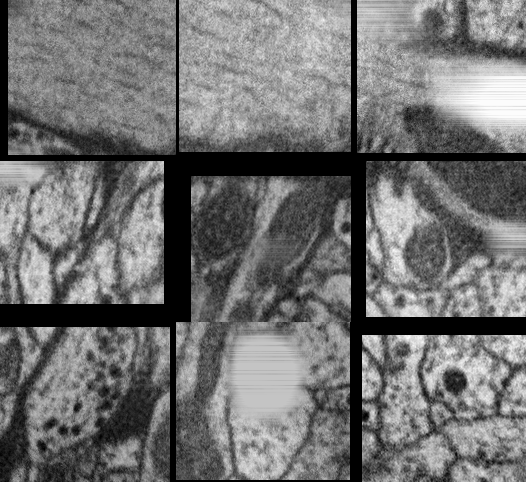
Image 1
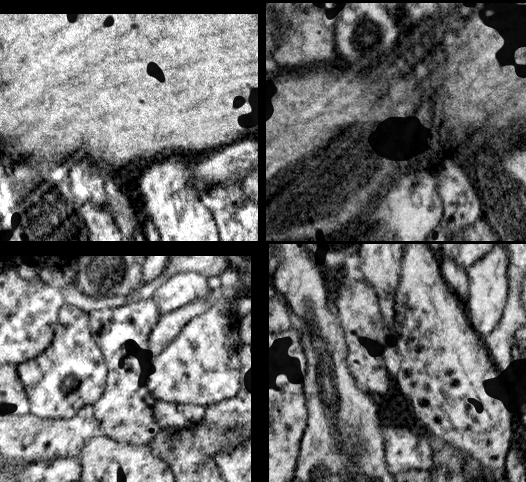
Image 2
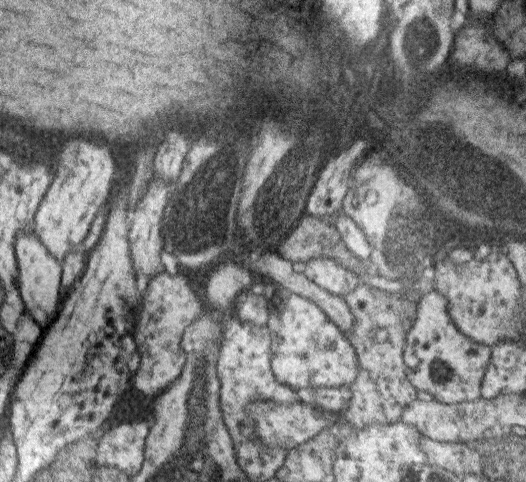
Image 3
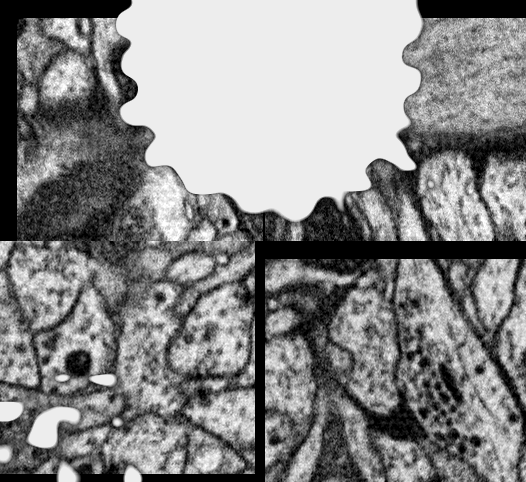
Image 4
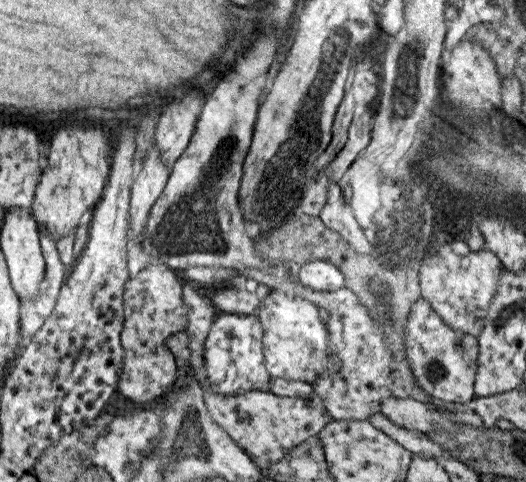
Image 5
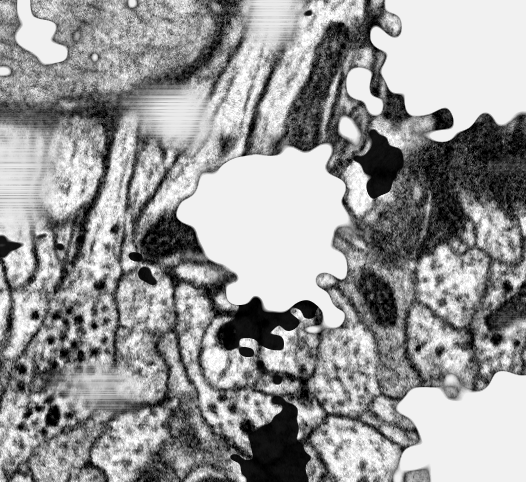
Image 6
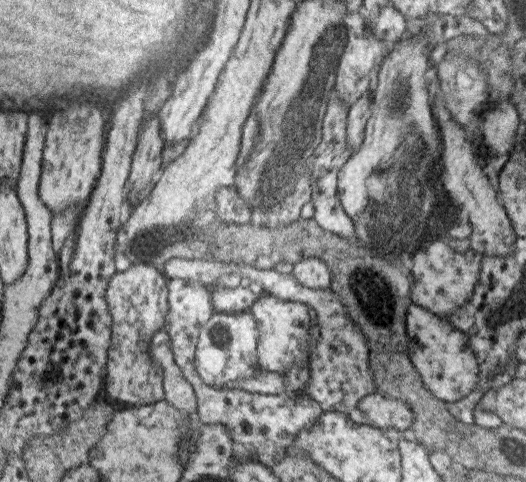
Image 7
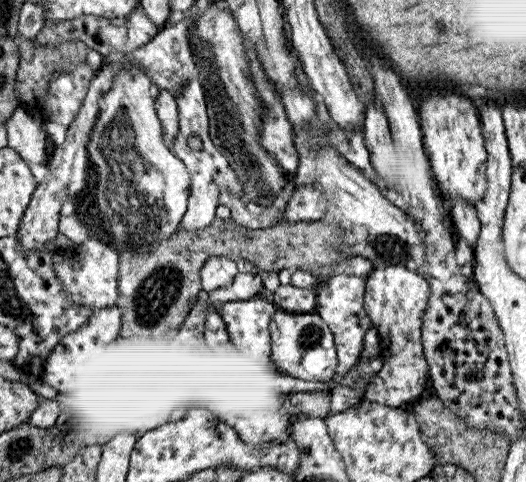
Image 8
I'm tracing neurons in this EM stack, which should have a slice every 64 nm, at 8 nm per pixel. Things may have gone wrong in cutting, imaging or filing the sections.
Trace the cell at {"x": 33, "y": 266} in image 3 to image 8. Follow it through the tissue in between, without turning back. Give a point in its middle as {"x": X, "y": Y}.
{"x": 525, "y": 222}

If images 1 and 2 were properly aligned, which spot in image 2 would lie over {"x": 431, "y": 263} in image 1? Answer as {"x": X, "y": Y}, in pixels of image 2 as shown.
{"x": 97, "y": 283}

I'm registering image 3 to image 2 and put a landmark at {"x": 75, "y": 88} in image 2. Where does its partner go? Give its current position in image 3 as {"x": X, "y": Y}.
{"x": 181, "y": 74}

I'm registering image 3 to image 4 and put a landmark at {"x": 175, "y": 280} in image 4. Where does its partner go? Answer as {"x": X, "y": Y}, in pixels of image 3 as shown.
{"x": 341, "y": 288}

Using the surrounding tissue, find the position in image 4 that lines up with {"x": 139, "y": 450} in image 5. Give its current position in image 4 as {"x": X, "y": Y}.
{"x": 387, "y": 467}

